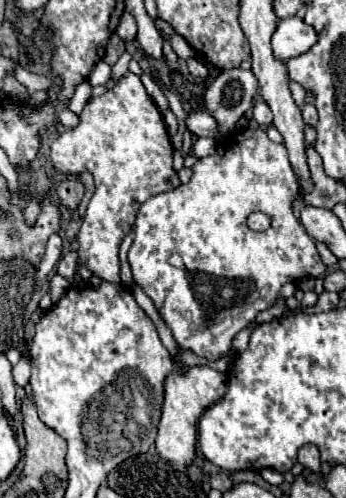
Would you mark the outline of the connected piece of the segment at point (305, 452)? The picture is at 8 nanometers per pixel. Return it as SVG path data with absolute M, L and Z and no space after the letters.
M303 446L303 448L299 450L299 462L301 462L305 468L309 468L313 474L317 474L319 468L321 468L319 450L317 450L315 446Z

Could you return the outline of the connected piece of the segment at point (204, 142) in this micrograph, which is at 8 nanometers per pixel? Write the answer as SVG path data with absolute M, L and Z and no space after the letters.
M197 138L195 144L193 144L193 154L197 158L203 158L203 156L209 156L215 152L215 146L217 142L213 138Z

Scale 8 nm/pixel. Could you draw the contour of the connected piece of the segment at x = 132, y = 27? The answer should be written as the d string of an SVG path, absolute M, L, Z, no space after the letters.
M125 12L125 14L121 16L121 20L119 20L119 26L117 26L117 34L119 34L123 40L131 40L131 38L135 36L135 32L137 32L137 24L135 24L135 18L133 18L129 12Z

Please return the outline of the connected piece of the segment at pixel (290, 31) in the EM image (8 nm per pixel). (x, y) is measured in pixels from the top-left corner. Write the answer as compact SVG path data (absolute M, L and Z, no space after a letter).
M303 18L279 20L279 26L273 34L273 52L277 58L287 62L299 54L305 54L317 42L317 30L303 22Z

